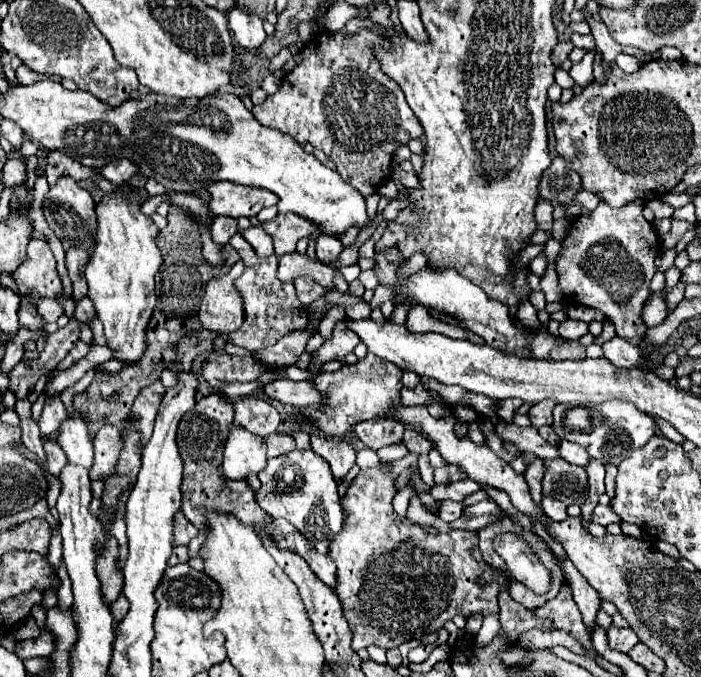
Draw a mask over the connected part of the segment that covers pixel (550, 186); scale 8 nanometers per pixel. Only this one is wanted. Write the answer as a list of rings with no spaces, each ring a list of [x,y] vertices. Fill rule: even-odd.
[[[556,156],[552,160],[552,164],[542,174],[540,184],[538,184],[538,190],[540,190],[542,198],[556,200],[560,204],[566,204],[568,200],[572,200],[572,196],[580,188],[582,188],[580,176],[572,168],[566,168],[564,160],[560,156]]]

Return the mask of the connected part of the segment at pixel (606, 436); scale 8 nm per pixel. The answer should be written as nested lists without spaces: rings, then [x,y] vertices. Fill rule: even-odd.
[[[612,400],[612,402],[592,406],[592,408],[598,410],[602,414],[602,418],[604,418],[604,422],[600,426],[596,426],[596,434],[568,434],[568,432],[564,432],[564,424],[562,424],[562,420],[564,420],[564,404],[558,404],[556,410],[554,410],[554,432],[560,438],[568,438],[570,442],[582,444],[592,458],[598,458],[604,464],[618,466],[624,458],[630,456],[632,450],[644,446],[658,432],[658,424],[654,422],[654,418],[640,412],[640,410],[636,410],[636,406],[630,404],[630,402]]]

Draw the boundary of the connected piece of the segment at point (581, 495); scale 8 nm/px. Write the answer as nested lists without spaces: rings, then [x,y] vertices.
[[[562,458],[546,460],[546,474],[542,486],[544,486],[542,494],[560,500],[566,506],[570,504],[582,506],[582,502],[586,502],[588,494],[586,470],[582,466],[568,464]]]

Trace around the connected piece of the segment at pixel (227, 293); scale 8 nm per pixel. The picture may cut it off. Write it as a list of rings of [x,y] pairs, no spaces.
[[[238,260],[232,270],[224,276],[212,278],[206,286],[198,318],[206,330],[218,334],[230,334],[238,330],[244,322],[242,298],[234,288],[234,280],[244,272],[244,262]]]

